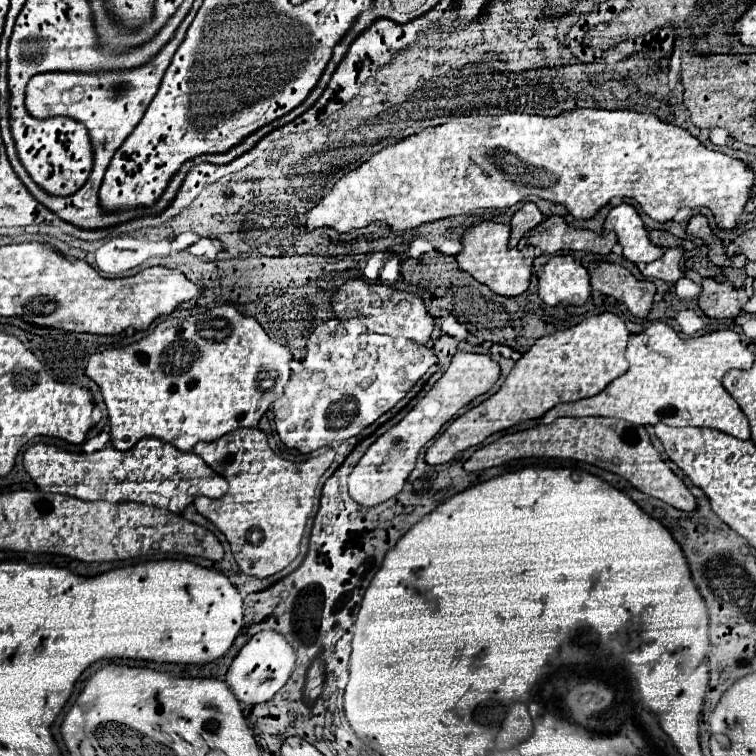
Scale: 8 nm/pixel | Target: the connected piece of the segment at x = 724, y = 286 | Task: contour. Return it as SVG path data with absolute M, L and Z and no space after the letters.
M714 278L702 280L702 294L698 298L700 308L710 318L736 318L744 304L748 302L748 294L744 288L734 288L730 282L716 282Z

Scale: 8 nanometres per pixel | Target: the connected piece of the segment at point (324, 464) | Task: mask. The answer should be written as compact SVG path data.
M238 428L214 442L198 442L194 446L194 452L216 474L224 476L230 484L228 492L222 498L212 500L206 496L198 496L194 500L194 506L204 518L208 518L226 536L240 570L244 574L258 576L258 578L268 578L268 576L284 570L300 552L300 540L304 534L306 520L312 512L316 484L318 484L320 476L326 472L326 468L334 462L336 452L332 448L328 448L324 454L308 458L304 462L290 462L290 460L284 460L278 454L274 454L274 450L268 446L266 434L260 428Z

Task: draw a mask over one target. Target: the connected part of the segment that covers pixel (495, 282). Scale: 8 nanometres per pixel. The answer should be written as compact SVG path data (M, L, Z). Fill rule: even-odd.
M480 222L464 232L462 250L458 252L456 262L460 270L468 272L474 280L486 284L492 292L500 296L518 296L530 286L534 256L530 250L520 252L520 258L514 256L512 248L508 246L508 238L510 238L510 228L506 224Z

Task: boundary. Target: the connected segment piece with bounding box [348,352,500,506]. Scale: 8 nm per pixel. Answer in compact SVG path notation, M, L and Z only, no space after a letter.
M456 352L452 356L448 370L432 386L432 390L396 426L384 432L354 466L352 474L348 476L350 498L362 506L376 506L380 502L394 498L402 490L410 472L414 470L422 446L428 440L432 440L440 432L440 428L458 414L460 408L464 408L476 396L486 394L496 384L498 378L500 378L500 366L490 356Z

